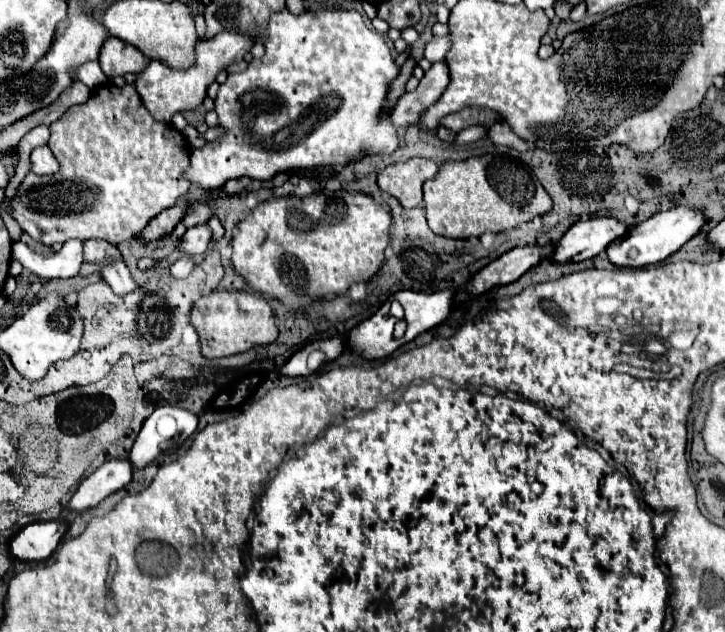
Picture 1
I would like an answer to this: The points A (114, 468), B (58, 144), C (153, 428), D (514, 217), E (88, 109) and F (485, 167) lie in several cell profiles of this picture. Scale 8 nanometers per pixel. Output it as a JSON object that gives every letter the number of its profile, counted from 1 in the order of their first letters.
{"A":1,"B":2,"C":3,"D":4,"E":2,"F":4}

